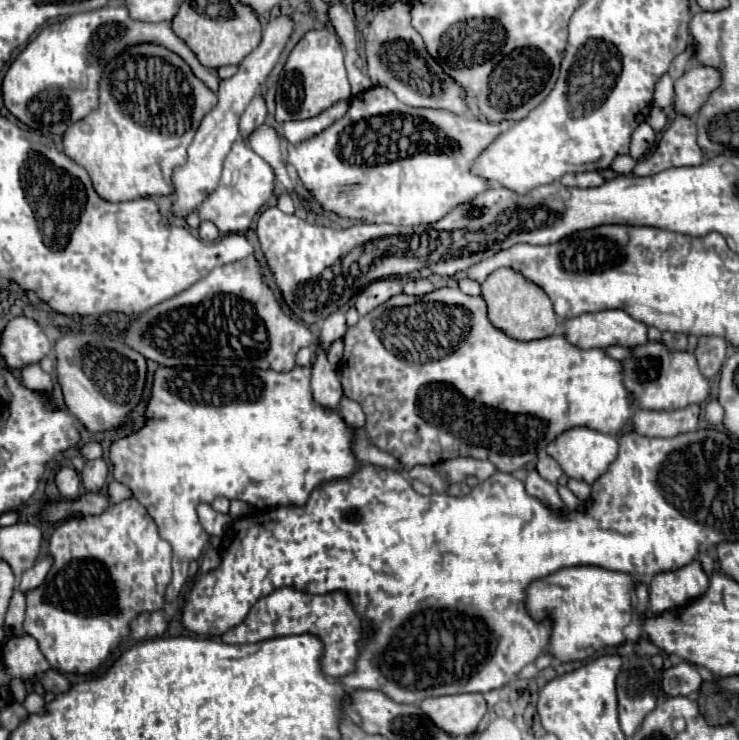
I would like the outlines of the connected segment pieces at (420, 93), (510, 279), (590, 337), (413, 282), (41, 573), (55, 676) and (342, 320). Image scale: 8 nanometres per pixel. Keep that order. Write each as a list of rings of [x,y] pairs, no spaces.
[[[397,1],[385,11],[379,11],[363,29],[365,39],[365,61],[367,61],[367,73],[371,77],[373,85],[383,85],[391,89],[399,101],[411,105],[411,107],[431,107],[431,109],[447,109],[453,113],[467,113],[465,103],[465,89],[449,77],[433,57],[429,57],[429,51],[425,49],[425,43],[421,41],[421,35],[411,25],[411,3],[409,1]]]
[[[501,267],[495,269],[483,283],[481,283],[481,295],[487,301],[489,307],[489,319],[495,327],[503,329],[507,335],[519,339],[519,341],[531,341],[555,335],[557,331],[557,315],[553,311],[551,299],[547,293],[527,277],[523,277],[519,271]]]
[[[609,309],[599,313],[585,313],[575,319],[567,319],[567,339],[581,349],[597,347],[637,347],[645,345],[647,325],[635,321],[621,309]]]
[[[415,277],[415,279],[409,279],[405,285],[403,285],[403,293],[405,295],[425,295],[429,291],[433,291],[433,283],[429,279],[421,279],[421,277]]]
[[[45,557],[43,561],[39,559],[31,569],[27,569],[27,571],[23,573],[23,579],[21,579],[21,583],[19,583],[19,589],[21,589],[23,593],[37,589],[37,587],[45,581],[45,575],[47,575],[51,563],[53,563],[51,557]]]
[[[49,669],[49,671],[43,675],[41,683],[43,683],[45,691],[49,691],[49,693],[53,693],[53,695],[59,695],[59,693],[65,693],[65,691],[71,689],[69,679],[67,679],[65,675],[61,675],[59,671],[55,671],[55,669]]]
[[[339,309],[325,319],[321,333],[319,333],[319,339],[339,339],[345,335],[347,329],[345,313]]]

